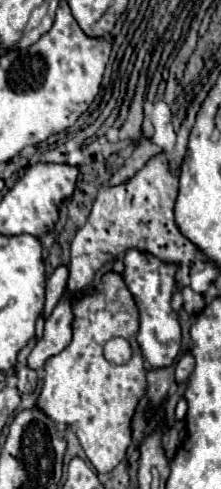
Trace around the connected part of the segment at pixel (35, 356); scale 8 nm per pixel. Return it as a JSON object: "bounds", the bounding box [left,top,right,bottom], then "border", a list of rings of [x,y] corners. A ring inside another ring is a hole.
{"bounds":[28,292,74,370],"border":[[[64,292],[64,296],[60,298],[60,302],[56,304],[56,308],[52,310],[52,314],[46,318],[44,322],[44,334],[42,338],[36,342],[34,350],[28,356],[28,366],[38,370],[44,366],[44,362],[50,356],[60,354],[72,338],[72,326],[74,322],[74,314],[72,314],[72,294]]]}

